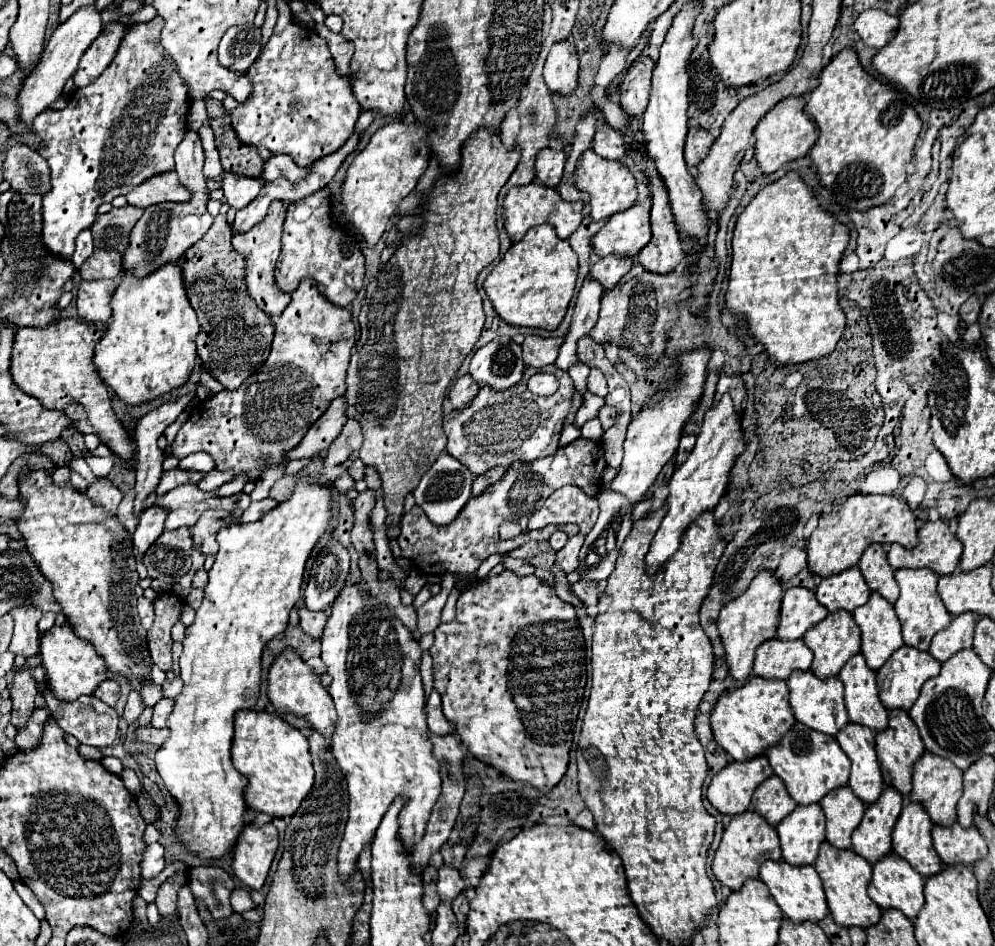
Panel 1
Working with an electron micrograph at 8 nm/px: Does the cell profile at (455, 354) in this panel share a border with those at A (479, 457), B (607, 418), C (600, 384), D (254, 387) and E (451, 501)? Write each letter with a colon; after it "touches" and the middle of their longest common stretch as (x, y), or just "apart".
A: touches (444, 433)
B: apart
C: apart
D: touches (347, 368)
E: touches (428, 469)

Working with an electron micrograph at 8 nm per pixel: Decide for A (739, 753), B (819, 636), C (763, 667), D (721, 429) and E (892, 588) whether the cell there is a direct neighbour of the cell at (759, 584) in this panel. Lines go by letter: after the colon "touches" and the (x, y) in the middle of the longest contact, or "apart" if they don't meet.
A: touches (745, 680)
B: apart
C: touches (756, 649)
D: apart
E: apart

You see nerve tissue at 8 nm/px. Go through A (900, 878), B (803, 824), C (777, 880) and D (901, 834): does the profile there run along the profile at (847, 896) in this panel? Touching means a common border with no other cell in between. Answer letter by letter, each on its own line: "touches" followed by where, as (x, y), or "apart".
A: touches (868, 893)
B: touches (817, 851)
C: touches (822, 887)
D: apart

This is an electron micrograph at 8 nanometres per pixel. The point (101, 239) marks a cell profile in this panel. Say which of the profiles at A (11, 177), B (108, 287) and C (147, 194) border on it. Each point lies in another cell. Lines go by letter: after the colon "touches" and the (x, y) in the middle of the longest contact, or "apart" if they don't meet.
A: apart
B: apart
C: touches (136, 206)

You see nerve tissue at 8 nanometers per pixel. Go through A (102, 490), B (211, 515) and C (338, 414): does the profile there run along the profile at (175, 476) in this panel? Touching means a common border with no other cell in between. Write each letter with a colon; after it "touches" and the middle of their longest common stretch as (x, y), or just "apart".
A: apart
B: apart
C: apart

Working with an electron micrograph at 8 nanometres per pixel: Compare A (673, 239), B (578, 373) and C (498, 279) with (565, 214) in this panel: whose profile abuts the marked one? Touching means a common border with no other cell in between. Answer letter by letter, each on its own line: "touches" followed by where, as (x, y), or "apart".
A: apart
B: apart
C: touches (541, 224)

